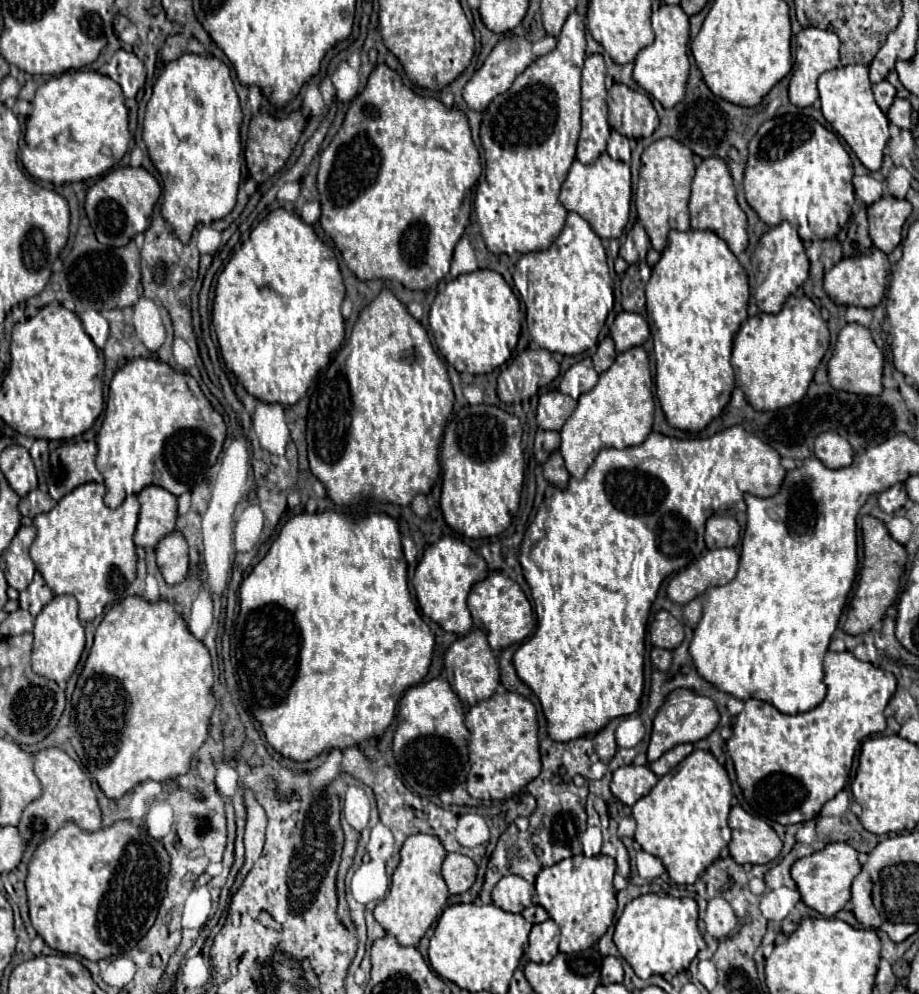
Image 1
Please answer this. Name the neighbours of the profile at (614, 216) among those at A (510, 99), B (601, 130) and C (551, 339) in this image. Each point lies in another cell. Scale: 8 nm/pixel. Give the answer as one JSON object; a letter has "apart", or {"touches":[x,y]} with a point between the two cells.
{"A":{"touches":[561,185]},"B":{"touches":[592,162]},"C":{"touches":[588,223]}}

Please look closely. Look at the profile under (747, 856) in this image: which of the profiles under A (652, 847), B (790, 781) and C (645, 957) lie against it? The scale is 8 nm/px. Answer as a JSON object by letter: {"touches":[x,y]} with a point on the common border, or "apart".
{"A":{"touches":[729,827]},"B":{"touches":[757,815]},"C":"apart"}

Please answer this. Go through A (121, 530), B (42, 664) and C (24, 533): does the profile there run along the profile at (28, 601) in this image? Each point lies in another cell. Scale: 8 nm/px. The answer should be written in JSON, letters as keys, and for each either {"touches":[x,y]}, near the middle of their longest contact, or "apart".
{"A":{"touches":[45,581]},"B":{"touches":[42,607]},"C":{"touches":[29,583]}}

